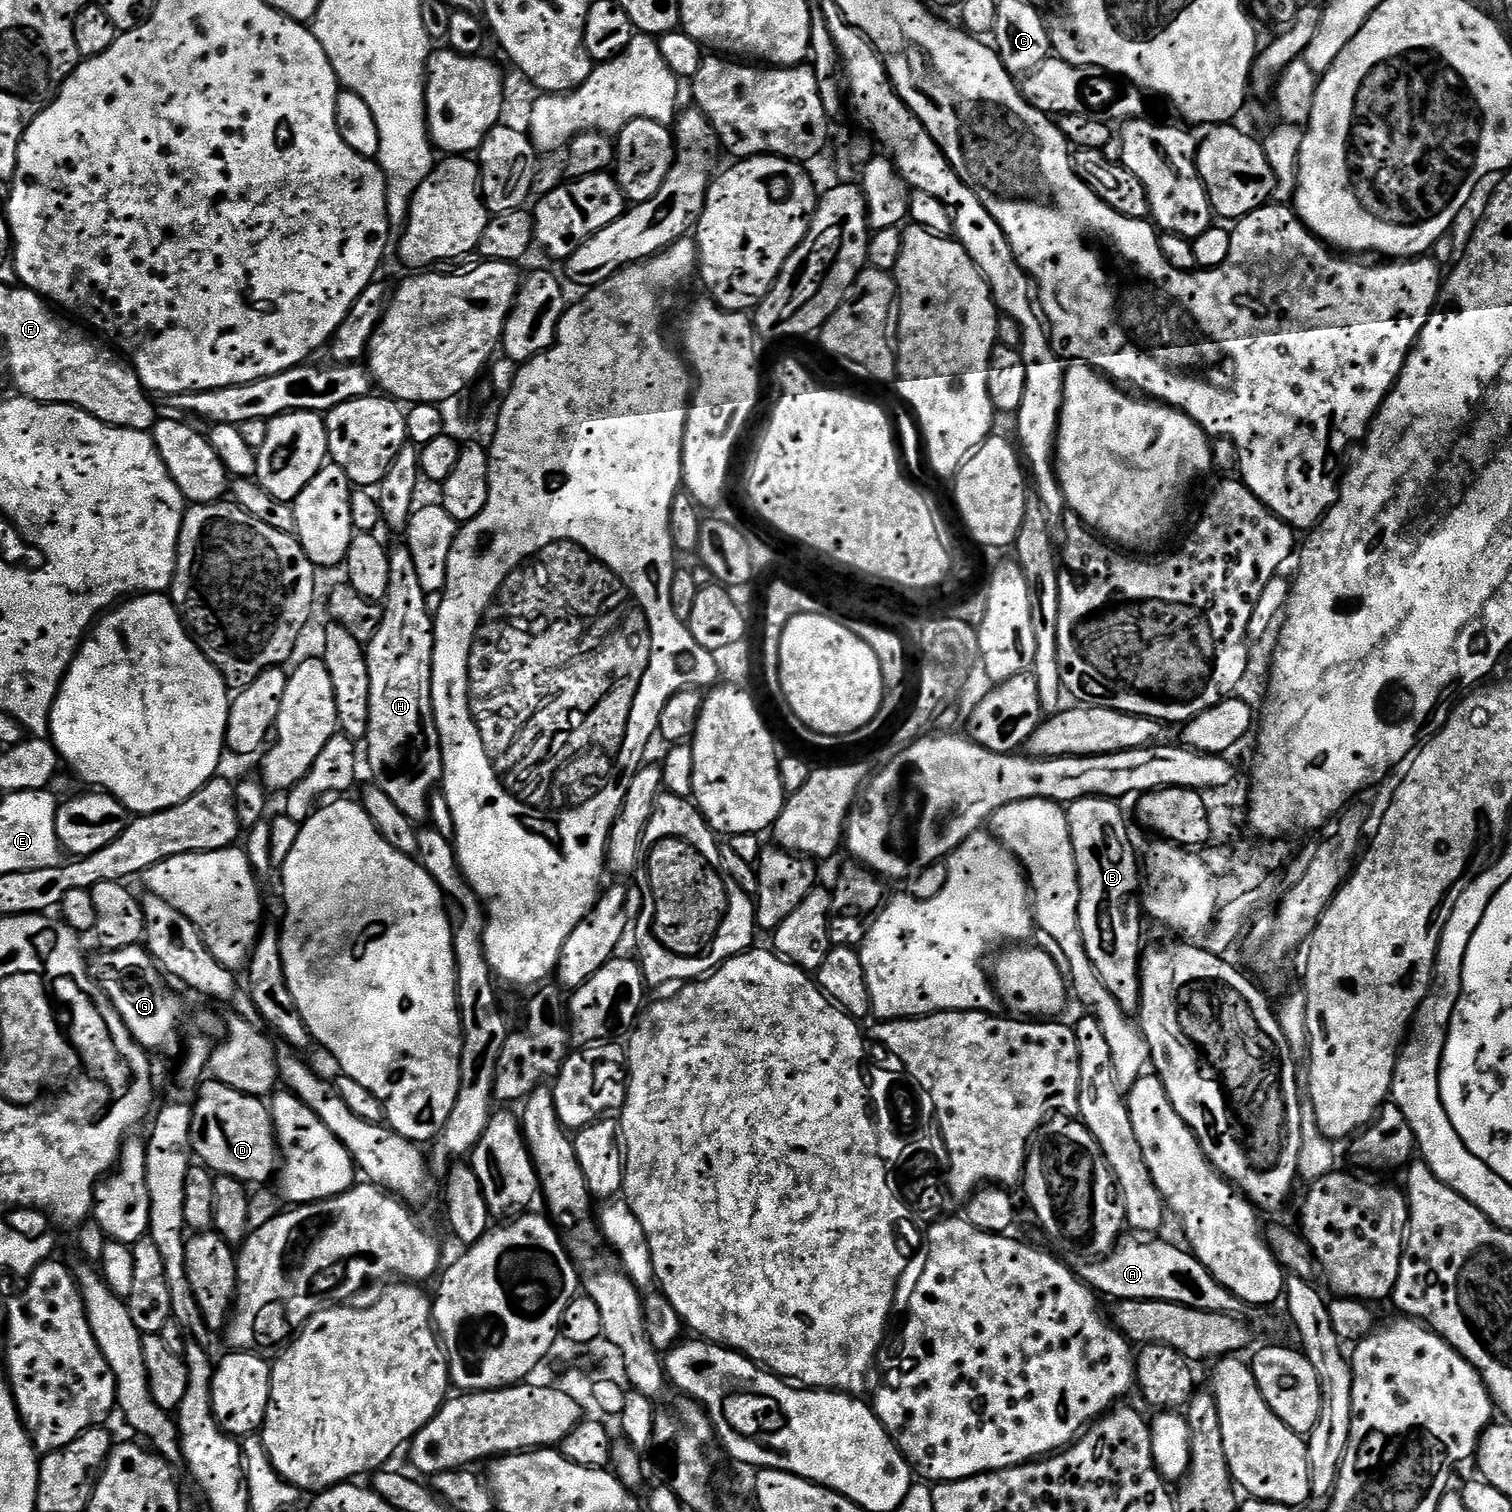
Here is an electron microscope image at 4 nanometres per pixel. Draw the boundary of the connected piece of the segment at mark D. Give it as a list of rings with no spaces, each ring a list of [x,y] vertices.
[[[208,1078],[199,1085],[192,1114],[192,1150],[195,1159],[213,1173],[243,1180],[245,1185],[264,1184],[278,1172],[278,1145],[276,1128],[272,1124],[269,1105],[261,1097],[248,1096],[244,1092],[226,1086],[221,1080]]]

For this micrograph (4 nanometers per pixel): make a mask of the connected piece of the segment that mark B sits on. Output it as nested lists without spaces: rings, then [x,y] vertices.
[[[1087,796],[1081,800],[1076,800],[1074,803],[1067,805],[1066,811],[1068,813],[1068,825],[1070,826],[1070,842],[1074,846],[1074,862],[1078,866],[1078,890],[1080,891],[1080,897],[1078,898],[1078,922],[1080,923],[1080,929],[1082,930],[1082,942],[1086,946],[1086,954],[1090,954],[1090,962],[1094,962],[1094,970],[1098,970],[1098,978],[1102,978],[1103,984],[1106,985],[1106,990],[1110,990],[1110,994],[1114,994],[1115,1000],[1118,1002],[1118,1006],[1122,1006],[1122,1010],[1129,1014],[1136,1014],[1140,1011],[1140,962],[1142,959],[1142,947],[1140,948],[1140,916],[1142,917],[1142,900],[1138,893],[1142,888],[1142,864],[1138,859],[1138,852],[1136,856],[1136,848],[1132,845],[1132,840],[1128,837],[1128,824],[1124,821],[1124,812],[1119,808],[1115,799],[1107,796]]]

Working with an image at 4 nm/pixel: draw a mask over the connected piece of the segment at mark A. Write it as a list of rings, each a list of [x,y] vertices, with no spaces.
[[[1136,1234],[1125,1235],[1108,1255],[1085,1263],[1088,1265],[1082,1270],[1079,1269],[1078,1275],[1093,1292],[1101,1297],[1112,1296],[1113,1301],[1161,1300],[1178,1302],[1182,1306],[1207,1312],[1240,1314],[1243,1313],[1242,1310],[1245,1311],[1244,1301],[1239,1300],[1234,1293],[1226,1290],[1226,1286],[1217,1282],[1210,1270],[1206,1270],[1206,1266],[1202,1266],[1200,1259],[1192,1255],[1191,1251],[1156,1239],[1160,1238],[1148,1239]]]

